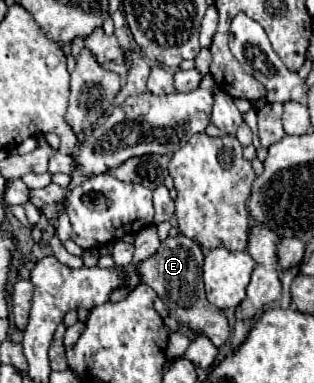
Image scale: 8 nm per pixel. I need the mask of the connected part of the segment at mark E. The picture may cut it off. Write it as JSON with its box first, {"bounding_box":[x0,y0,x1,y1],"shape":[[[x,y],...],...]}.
{"bounding_box":[140,236,230,348],"shape":[[[168,236],[158,252],[154,256],[150,256],[146,262],[140,262],[140,276],[142,282],[148,284],[164,302],[166,312],[176,318],[178,322],[184,322],[186,326],[190,326],[192,330],[202,330],[216,348],[224,346],[224,342],[230,336],[230,328],[228,328],[228,320],[224,316],[222,310],[218,310],[216,306],[210,306],[210,302],[206,300],[204,294],[204,282],[202,282],[202,250],[200,246],[186,238],[186,236]]]}

